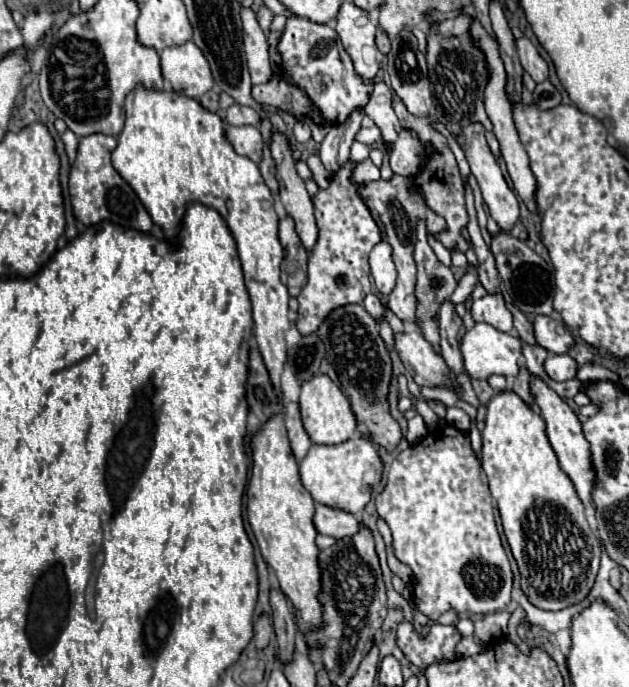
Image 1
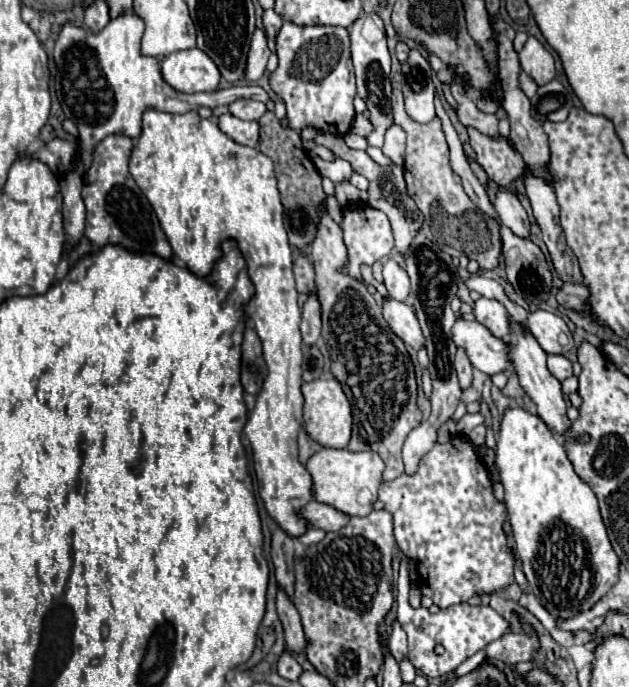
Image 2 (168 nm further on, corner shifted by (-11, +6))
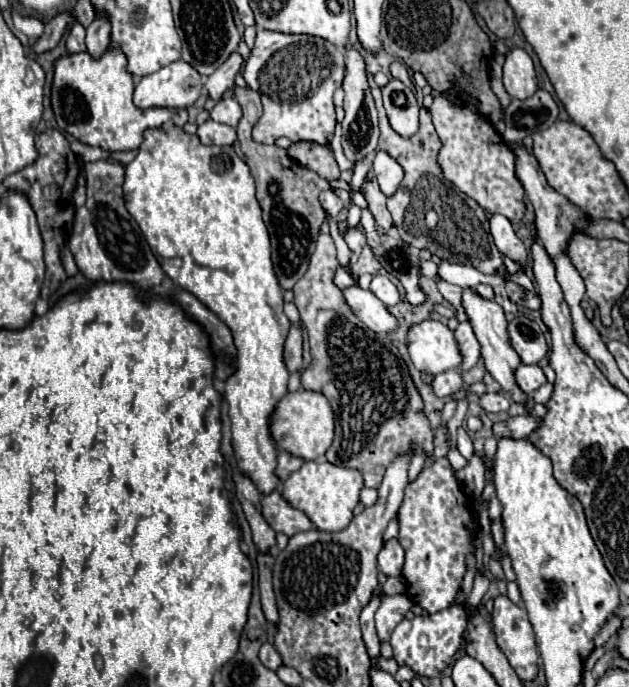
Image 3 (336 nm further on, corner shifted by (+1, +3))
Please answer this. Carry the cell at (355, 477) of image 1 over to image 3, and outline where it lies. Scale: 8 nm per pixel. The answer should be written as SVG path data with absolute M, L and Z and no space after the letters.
M304 461L280 487L280 493L292 507L302 509L310 521L322 531L342 531L354 517L354 507L360 503L360 491L364 489L364 477L358 469L338 467L330 461Z

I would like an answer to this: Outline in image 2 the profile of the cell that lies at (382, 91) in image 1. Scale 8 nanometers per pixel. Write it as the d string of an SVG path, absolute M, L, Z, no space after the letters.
M392 126L388 132L386 132L386 142L382 146L382 152L384 156L388 156L394 164L404 164L404 148L406 148L406 134L402 132L400 126Z

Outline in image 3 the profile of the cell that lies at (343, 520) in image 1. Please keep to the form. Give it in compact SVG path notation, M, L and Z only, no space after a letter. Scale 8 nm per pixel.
M274 491L266 497L262 497L262 515L270 523L270 527L276 533L284 533L288 537L310 531L314 523L308 519L308 515L296 507L292 507L280 491Z

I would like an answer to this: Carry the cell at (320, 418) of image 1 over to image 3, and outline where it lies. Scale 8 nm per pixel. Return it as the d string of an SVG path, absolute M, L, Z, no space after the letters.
M298 389L294 393L286 393L272 417L272 437L280 449L286 449L292 455L298 455L306 461L322 459L334 439L334 413L332 407L320 391Z

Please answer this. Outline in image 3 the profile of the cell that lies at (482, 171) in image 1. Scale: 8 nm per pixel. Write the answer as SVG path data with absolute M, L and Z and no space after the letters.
M500 213L490 215L490 233L492 233L494 243L500 249L500 253L504 253L512 259L520 259L520 263L526 265L526 247L514 233L514 227L508 217L504 217Z

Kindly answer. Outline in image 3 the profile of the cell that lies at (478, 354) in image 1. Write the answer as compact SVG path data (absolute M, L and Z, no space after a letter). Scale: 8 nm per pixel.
M434 319L422 321L410 329L408 351L414 367L418 371L432 371L432 375L462 365L462 353L454 331Z

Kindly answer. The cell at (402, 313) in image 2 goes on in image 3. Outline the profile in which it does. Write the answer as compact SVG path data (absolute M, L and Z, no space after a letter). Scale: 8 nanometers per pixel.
M356 285L350 289L344 289L344 297L346 297L346 303L352 307L352 311L356 311L358 319L364 321L364 325L370 327L372 331L388 335L398 327L398 319L372 291L364 291Z

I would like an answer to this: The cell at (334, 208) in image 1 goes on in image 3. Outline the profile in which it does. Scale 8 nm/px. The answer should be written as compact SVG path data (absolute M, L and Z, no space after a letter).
M292 325L284 345L284 361L290 371L302 369L302 327Z

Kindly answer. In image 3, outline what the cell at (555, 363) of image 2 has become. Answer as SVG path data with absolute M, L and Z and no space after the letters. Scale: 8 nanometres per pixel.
M520 365L516 369L516 381L522 391L534 393L540 385L546 383L546 375L538 365Z

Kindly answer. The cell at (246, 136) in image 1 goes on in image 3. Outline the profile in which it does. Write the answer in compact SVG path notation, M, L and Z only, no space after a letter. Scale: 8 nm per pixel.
M208 119L198 127L198 137L204 145L234 145L238 139L238 133L230 125Z

